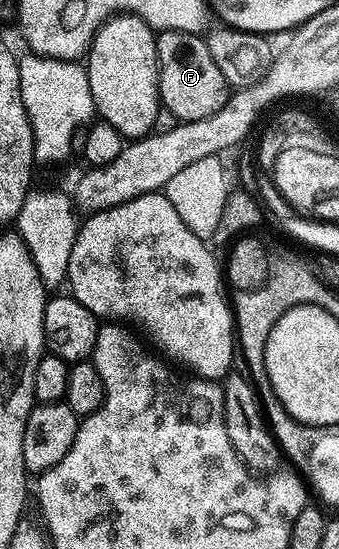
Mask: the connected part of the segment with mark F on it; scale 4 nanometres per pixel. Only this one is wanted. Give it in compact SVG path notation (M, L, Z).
M181 30L160 31L155 45L159 51L159 99L162 107L172 111L179 122L209 118L209 114L228 107L227 79L217 70L217 62L213 62L213 54L209 54L202 35Z

